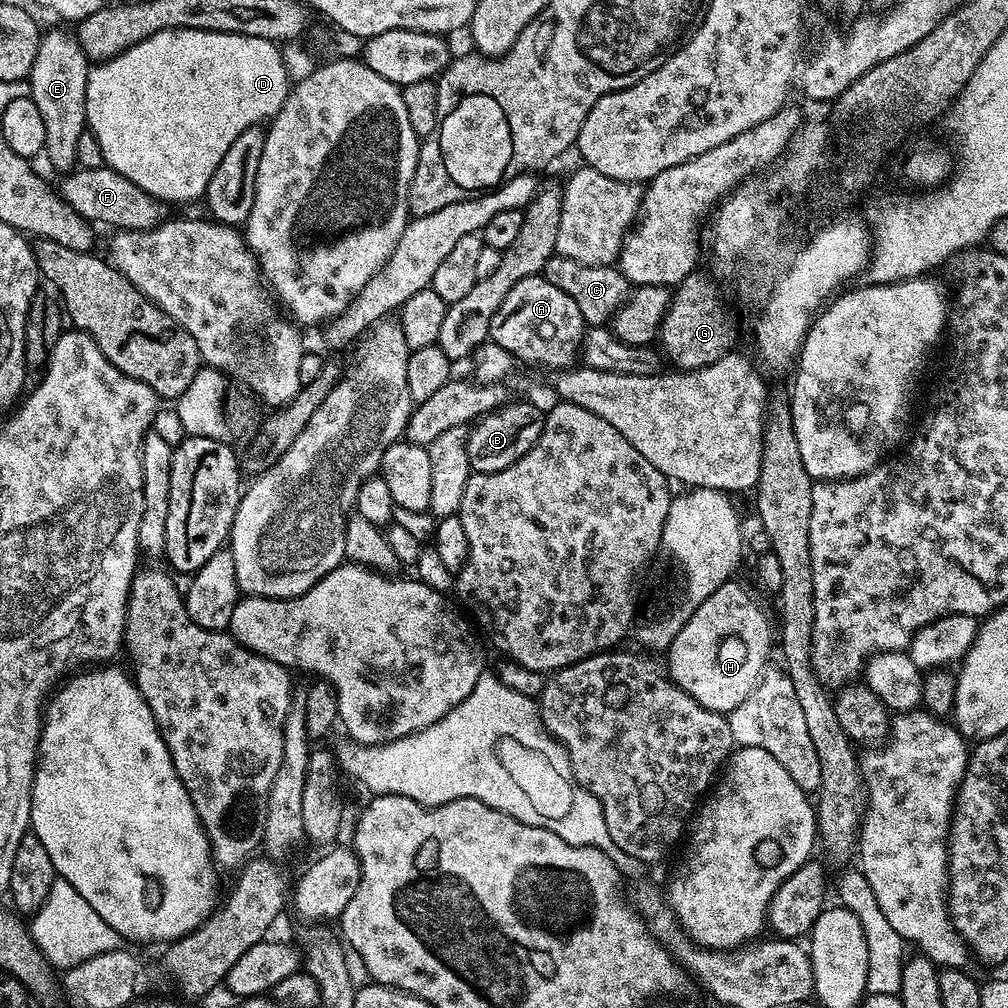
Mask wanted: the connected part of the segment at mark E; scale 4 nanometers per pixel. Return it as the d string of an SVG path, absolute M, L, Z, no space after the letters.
M56 28L53 32L45 31L38 42L38 50L34 54L32 69L26 77L32 88L31 100L38 108L43 128L43 150L50 154L55 171L67 174L77 167L76 154L78 152L78 140L86 132L84 123L84 106L86 104L86 82L88 81L88 69L90 61L82 50L75 35L71 31L63 32Z

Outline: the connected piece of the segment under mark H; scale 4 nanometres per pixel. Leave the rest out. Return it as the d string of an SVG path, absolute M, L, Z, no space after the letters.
M729 582L719 586L700 605L691 609L685 624L682 626L672 645L666 651L668 668L666 675L673 684L690 694L694 702L706 706L706 710L714 710L721 714L733 712L754 690L760 675L769 663L768 655L774 652L774 624L768 621L764 608L740 584Z

